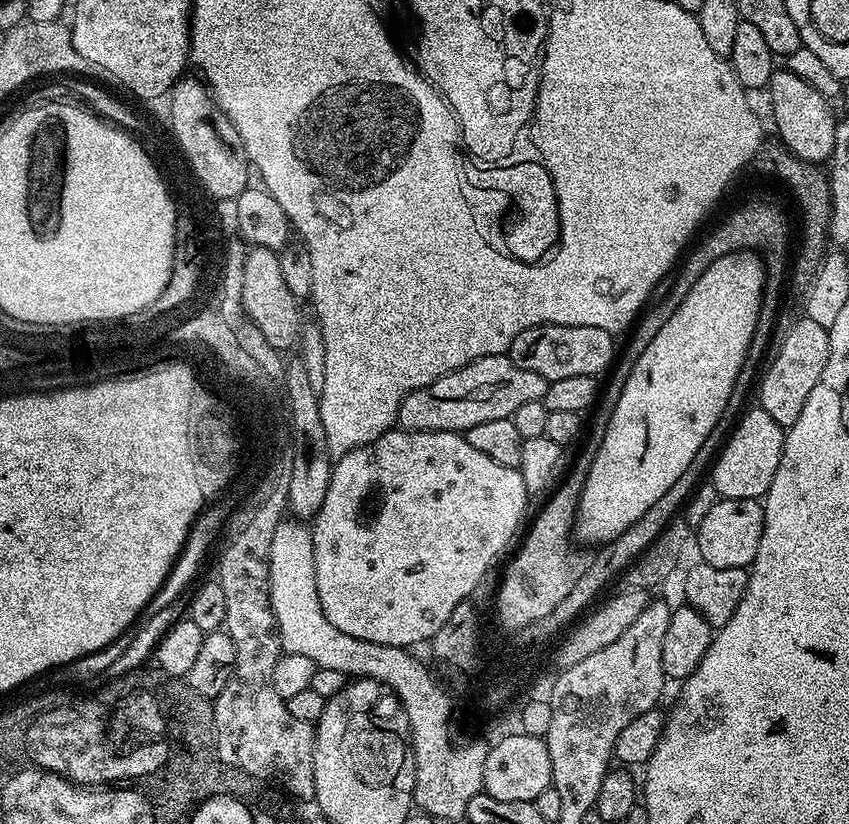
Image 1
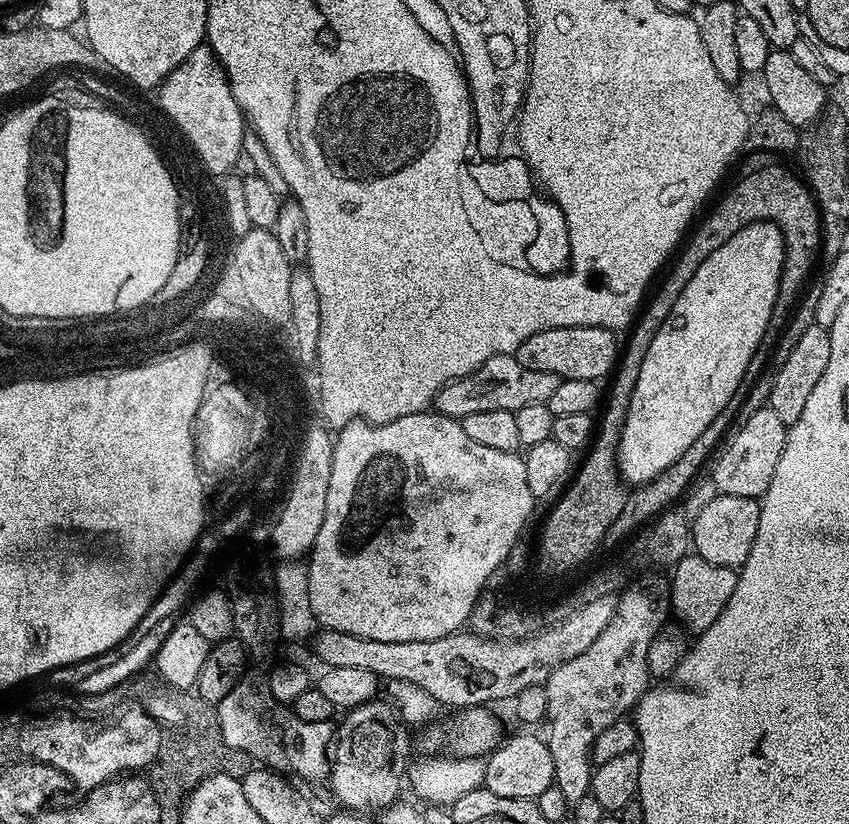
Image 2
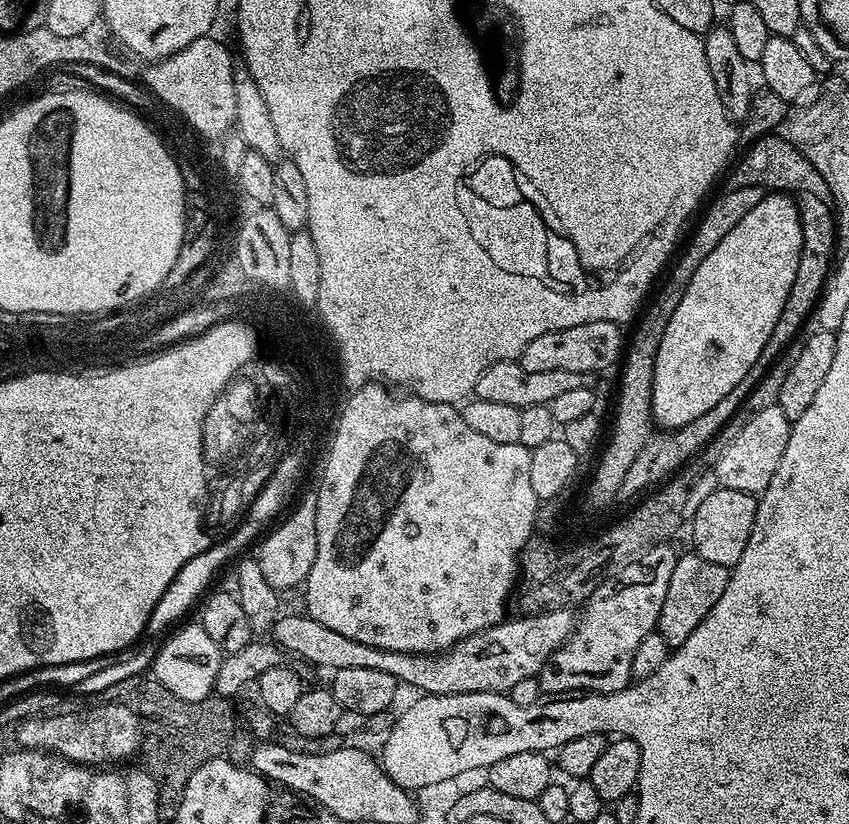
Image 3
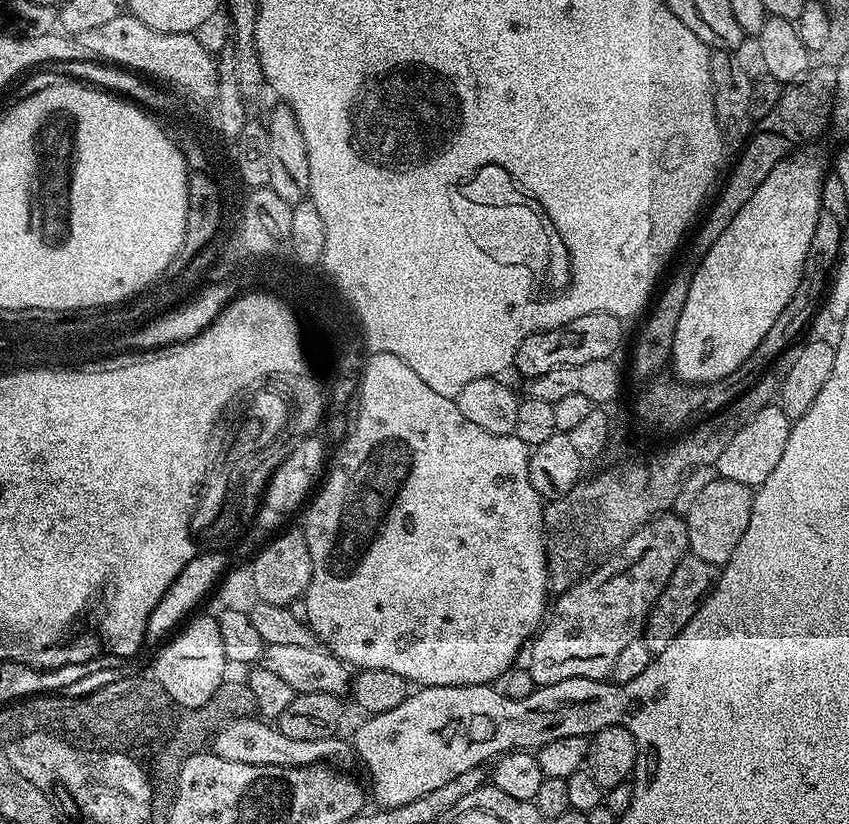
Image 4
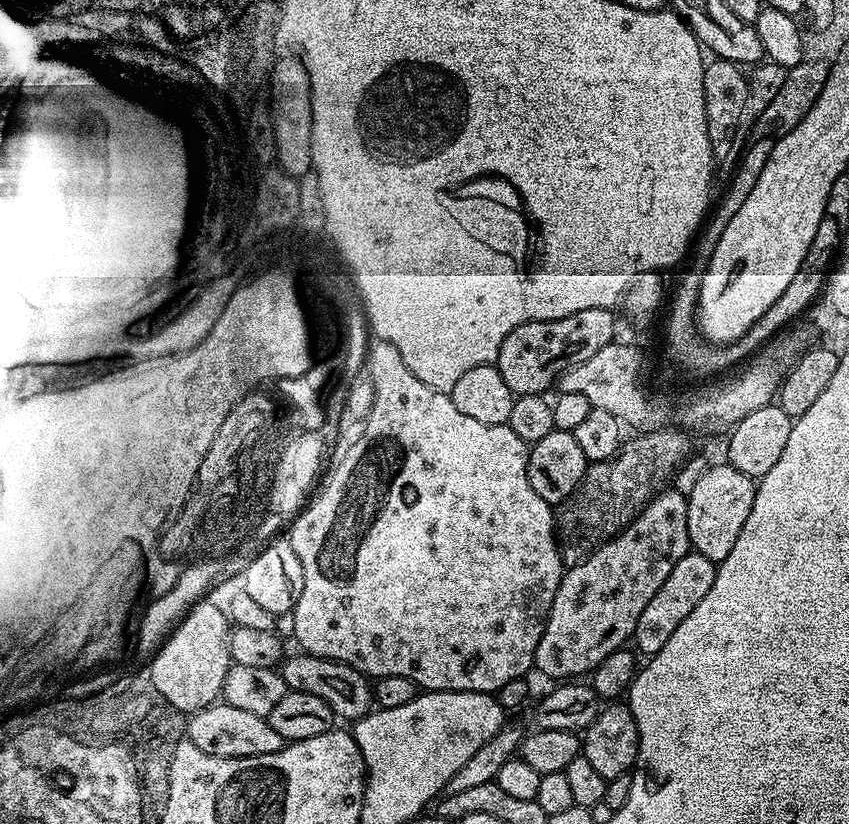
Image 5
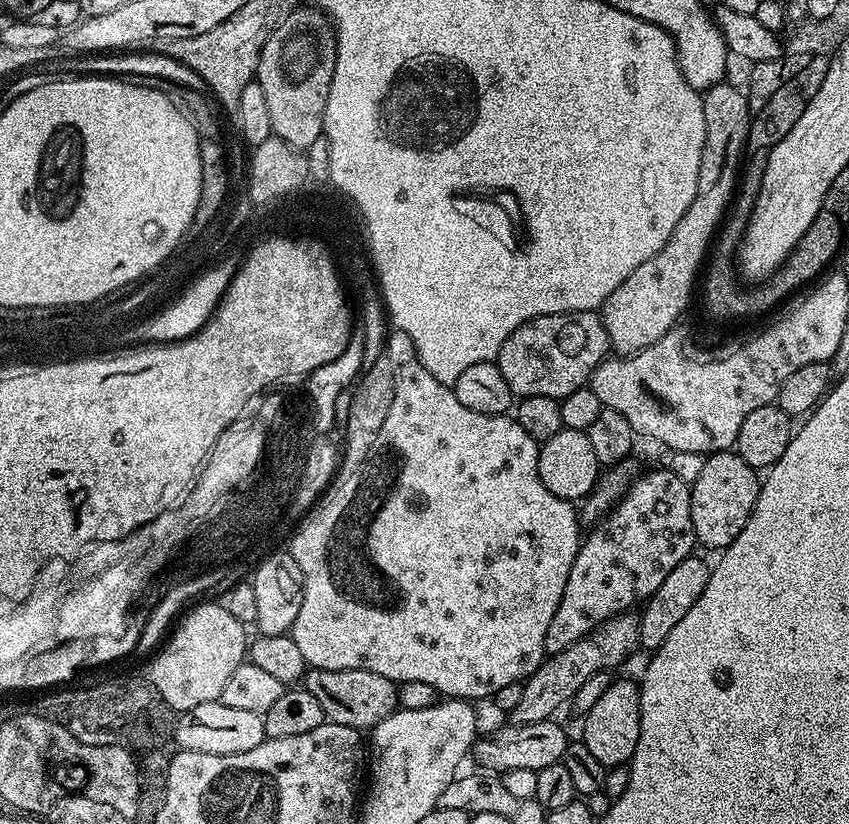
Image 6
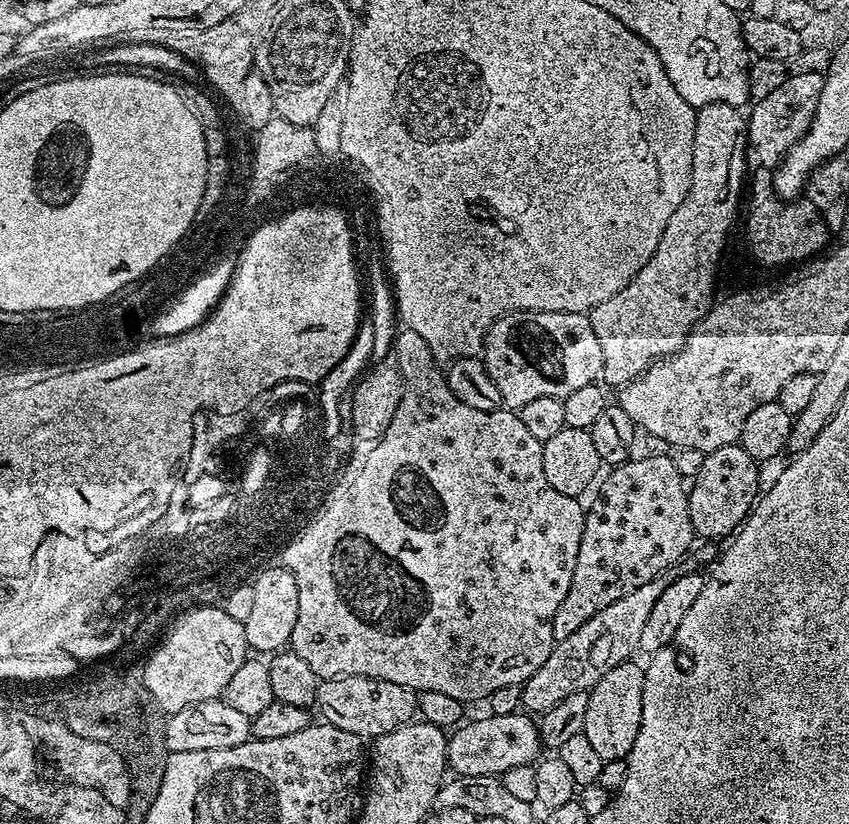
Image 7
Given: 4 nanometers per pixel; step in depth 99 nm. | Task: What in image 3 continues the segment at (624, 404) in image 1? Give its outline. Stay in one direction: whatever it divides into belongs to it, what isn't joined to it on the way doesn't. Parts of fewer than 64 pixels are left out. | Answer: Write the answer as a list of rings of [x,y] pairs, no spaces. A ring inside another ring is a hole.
[[[783,191],[764,194],[761,201],[747,210],[718,246],[706,255],[685,286],[685,293],[666,325],[654,360],[652,419],[664,430],[686,426],[718,406],[718,402],[722,402],[722,398],[726,398],[726,394],[730,394],[730,390],[746,378],[750,366],[754,366],[758,354],[762,354],[762,346],[770,342],[774,322],[778,322],[778,314],[782,314],[782,306],[786,306],[790,286],[794,286],[804,245],[800,205],[790,196]]]

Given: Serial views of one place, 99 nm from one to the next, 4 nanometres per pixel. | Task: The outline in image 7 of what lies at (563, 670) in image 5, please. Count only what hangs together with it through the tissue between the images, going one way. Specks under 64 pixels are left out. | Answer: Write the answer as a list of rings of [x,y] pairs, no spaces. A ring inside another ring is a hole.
[[[636,456],[625,464],[615,465],[609,472],[612,473],[599,481],[595,489],[596,497],[592,505],[587,505],[584,514],[578,562],[574,562],[574,578],[570,578],[570,591],[566,593],[562,606],[558,606],[558,614],[554,614],[552,619],[556,641],[570,638],[570,634],[574,634],[578,626],[590,622],[598,610],[610,606],[610,602],[618,602],[618,598],[630,594],[630,590],[638,590],[638,586],[650,582],[667,568],[680,563],[693,547],[694,533],[688,509],[689,485],[686,477],[680,473],[678,466],[674,466],[674,462],[670,462],[668,456]]]

